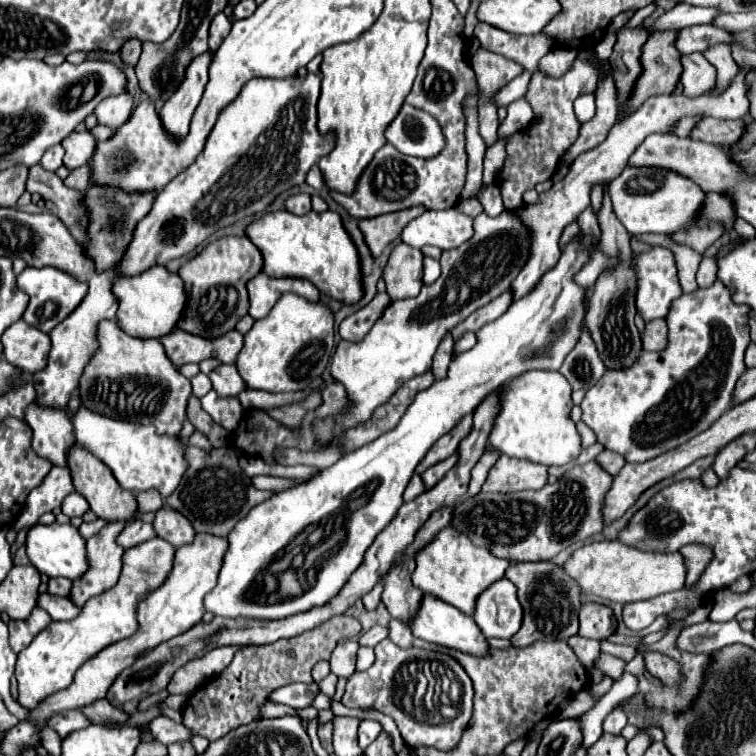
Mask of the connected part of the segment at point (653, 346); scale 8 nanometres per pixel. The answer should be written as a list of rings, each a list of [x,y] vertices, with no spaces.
[[[655,318],[645,322],[645,330],[641,332],[643,350],[659,352],[667,346],[667,324],[663,318]]]

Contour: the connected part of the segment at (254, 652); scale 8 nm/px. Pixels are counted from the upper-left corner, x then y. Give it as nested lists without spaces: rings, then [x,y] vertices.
[[[343,614],[343,616],[333,616],[321,626],[303,632],[295,638],[285,638],[273,644],[249,646],[245,650],[239,650],[231,660],[231,664],[221,674],[209,678],[207,684],[197,688],[197,692],[189,696],[183,710],[183,724],[193,734],[199,734],[209,742],[213,742],[219,740],[231,728],[249,724],[251,720],[259,720],[261,718],[259,706],[267,700],[267,696],[275,688],[281,688],[291,682],[311,684],[313,682],[311,668],[321,660],[329,660],[337,642],[359,634],[359,630],[361,630],[359,622]]]

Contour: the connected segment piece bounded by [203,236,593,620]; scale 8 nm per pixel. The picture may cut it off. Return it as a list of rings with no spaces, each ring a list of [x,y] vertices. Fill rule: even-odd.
[[[583,236],[581,242],[569,242],[561,254],[561,260],[541,278],[541,284],[537,284],[535,290],[525,298],[513,302],[501,318],[485,324],[477,332],[477,344],[469,352],[461,352],[451,360],[445,380],[433,382],[431,388],[419,392],[397,428],[385,432],[355,452],[341,456],[339,462],[325,468],[309,482],[277,492],[269,500],[263,500],[251,508],[251,512],[239,520],[229,534],[229,550],[225,554],[217,586],[203,600],[205,610],[225,618],[243,616],[257,620],[277,620],[331,600],[339,592],[339,586],[343,586],[355,568],[359,568],[365,550],[373,544],[377,534],[395,518],[403,504],[405,486],[409,484],[415,466],[427,454],[427,450],[447,430],[451,430],[459,418],[473,414],[473,410],[489,392],[495,392],[515,376],[521,376],[527,370],[561,368],[567,352],[571,352],[579,338],[579,322],[585,316],[585,288],[579,288],[573,282],[573,274],[587,262],[591,248],[593,244],[587,236]]]

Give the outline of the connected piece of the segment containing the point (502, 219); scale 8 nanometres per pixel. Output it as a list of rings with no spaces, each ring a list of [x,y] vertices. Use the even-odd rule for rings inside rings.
[[[511,210],[495,218],[479,214],[473,220],[473,228],[475,234],[471,240],[443,252],[443,274],[437,282],[423,286],[415,298],[391,302],[361,342],[339,342],[331,362],[331,376],[347,388],[347,396],[355,406],[349,414],[317,424],[317,438],[321,444],[329,442],[337,432],[367,420],[373,408],[385,404],[403,382],[427,372],[445,334],[511,288],[511,282],[519,274],[519,262],[523,270],[529,260],[531,230]]]

